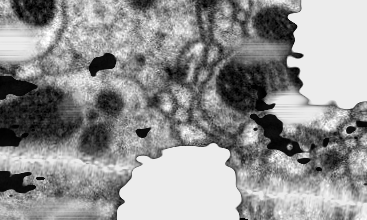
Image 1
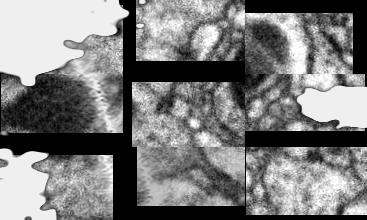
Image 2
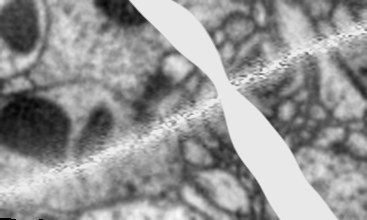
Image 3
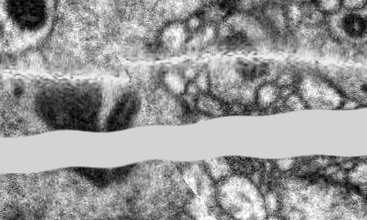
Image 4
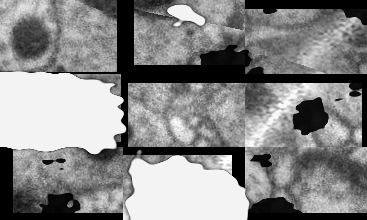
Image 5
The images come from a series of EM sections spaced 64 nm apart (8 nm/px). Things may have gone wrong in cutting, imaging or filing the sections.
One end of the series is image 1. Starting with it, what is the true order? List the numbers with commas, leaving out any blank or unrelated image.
1, 2, 3, 4, 5

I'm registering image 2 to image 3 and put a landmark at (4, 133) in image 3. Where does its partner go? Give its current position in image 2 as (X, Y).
(29, 110)

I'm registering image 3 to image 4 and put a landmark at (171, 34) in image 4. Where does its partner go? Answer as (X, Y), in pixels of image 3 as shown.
(171, 66)

